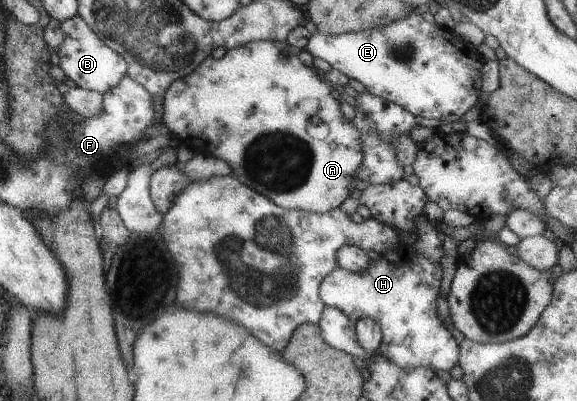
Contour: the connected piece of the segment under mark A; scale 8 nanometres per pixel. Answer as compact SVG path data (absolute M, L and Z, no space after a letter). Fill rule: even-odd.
M257 40L249 41L249 43L245 43L241 47L235 47L235 49L229 49L221 59L213 59L210 55L205 57L191 73L188 73L184 78L172 81L171 85L166 89L162 97L161 123L176 137L186 137L187 147L189 148L193 147L193 143L197 141L197 136L199 135L199 143L201 143L201 151L203 153L227 163L233 176L238 178L248 188L254 189L259 195L267 197L275 205L283 209L299 209L299 211L307 213L323 213L330 209L338 208L355 188L358 181L357 177L355 177L355 171L361 165L363 149L361 149L361 139L359 139L357 129L351 125L351 121L343 117L339 109L340 101L333 97L333 86L323 77L321 72L309 69L307 65L303 65L295 52L296 50L291 48L286 42ZM320 123L327 127L327 135L323 139L314 139L309 135L307 125L319 125Z

